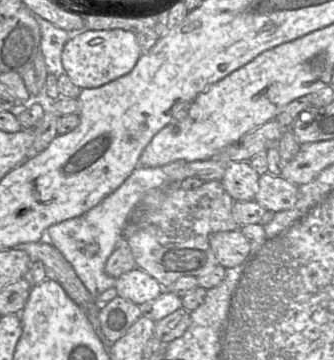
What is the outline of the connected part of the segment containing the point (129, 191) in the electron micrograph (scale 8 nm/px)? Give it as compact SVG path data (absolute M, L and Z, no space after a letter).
M178 160L154 168L137 166L120 187L98 205L78 217L54 224L46 230L46 239L73 266L76 274L94 299L115 286L117 278L105 272L105 264L115 248L124 240L124 229L130 221L135 207L149 190L161 188L168 184L179 184L186 179L183 178L186 163L188 162Z

